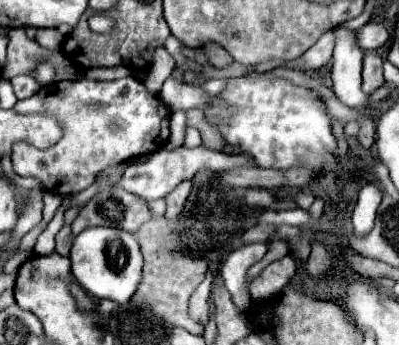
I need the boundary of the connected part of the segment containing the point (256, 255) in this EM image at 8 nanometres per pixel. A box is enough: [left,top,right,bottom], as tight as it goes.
[220,243,268,311]

